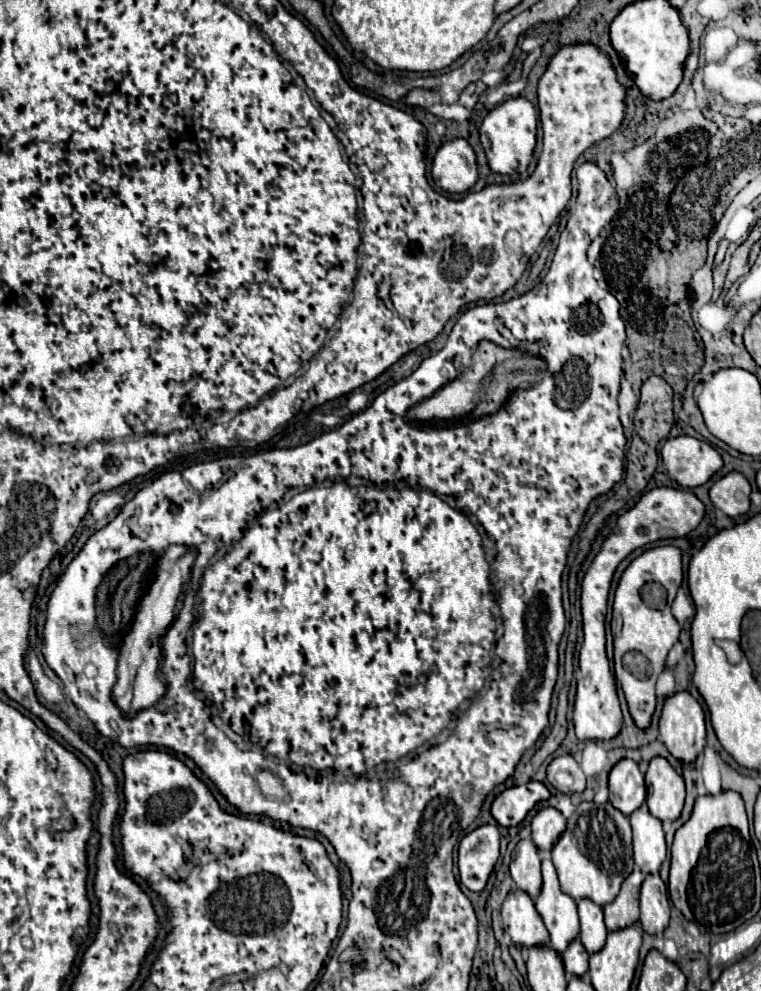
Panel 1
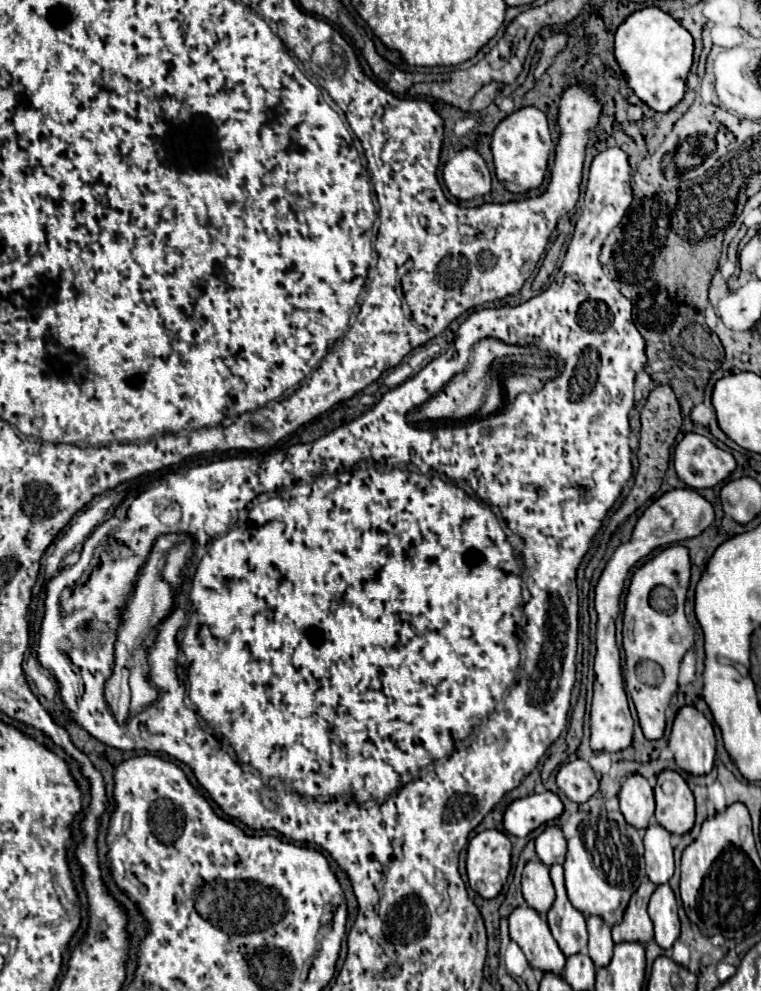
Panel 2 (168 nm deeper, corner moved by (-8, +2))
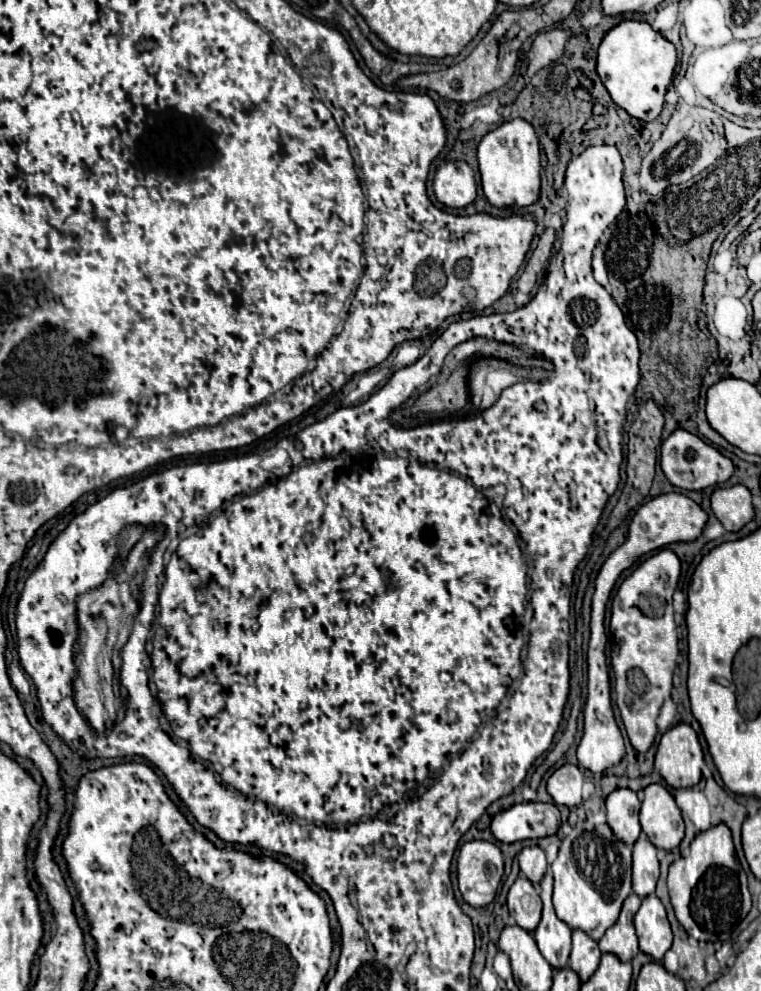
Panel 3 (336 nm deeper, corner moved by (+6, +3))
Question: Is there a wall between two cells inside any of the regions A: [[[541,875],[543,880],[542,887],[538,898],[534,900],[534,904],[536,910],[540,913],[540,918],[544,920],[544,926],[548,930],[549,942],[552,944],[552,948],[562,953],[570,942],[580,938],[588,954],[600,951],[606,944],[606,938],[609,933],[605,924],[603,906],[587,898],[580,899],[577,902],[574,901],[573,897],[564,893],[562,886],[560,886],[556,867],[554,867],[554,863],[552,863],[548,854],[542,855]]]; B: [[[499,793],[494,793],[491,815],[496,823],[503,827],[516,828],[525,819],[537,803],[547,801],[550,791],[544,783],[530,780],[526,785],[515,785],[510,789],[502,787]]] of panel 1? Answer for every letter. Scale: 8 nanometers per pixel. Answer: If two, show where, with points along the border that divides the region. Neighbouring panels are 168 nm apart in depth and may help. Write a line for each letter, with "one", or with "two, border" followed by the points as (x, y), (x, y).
A: two, border (577, 902), (578, 920), (578, 937)
B: one

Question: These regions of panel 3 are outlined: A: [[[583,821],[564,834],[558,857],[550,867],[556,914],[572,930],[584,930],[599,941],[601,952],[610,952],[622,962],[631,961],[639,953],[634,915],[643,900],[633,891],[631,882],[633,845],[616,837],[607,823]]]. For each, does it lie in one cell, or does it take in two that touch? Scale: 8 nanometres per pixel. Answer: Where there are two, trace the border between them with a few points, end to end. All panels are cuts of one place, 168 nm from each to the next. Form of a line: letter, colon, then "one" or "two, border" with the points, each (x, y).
A: two, border (632, 890), (623, 900), (615, 922), (599, 938), (599, 941)

